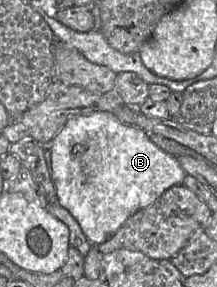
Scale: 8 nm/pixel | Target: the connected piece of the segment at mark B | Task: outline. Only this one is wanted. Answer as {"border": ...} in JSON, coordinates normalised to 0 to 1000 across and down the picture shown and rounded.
{"border":[[[507,390],[323,411],[235,495],[230,606],[267,704],[336,749],[433,854],[498,836],[604,749],[700,711],[760,662],[839,645],[862,610],[816,551],[728,512],[673,456],[558,425]]]}

